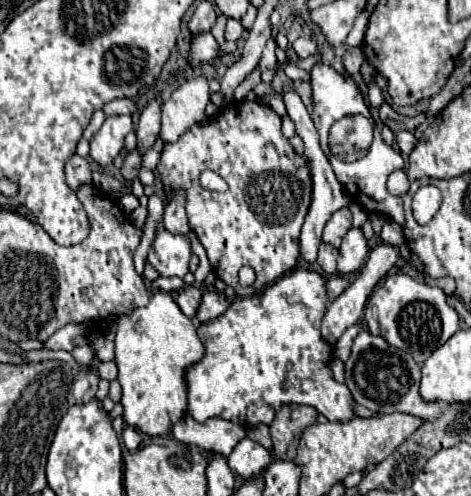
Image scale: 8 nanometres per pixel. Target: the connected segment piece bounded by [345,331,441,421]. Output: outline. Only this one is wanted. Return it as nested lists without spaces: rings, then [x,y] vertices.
[[[361,331],[351,347],[351,355],[345,361],[345,385],[349,387],[355,403],[377,411],[377,413],[407,413],[415,415],[423,421],[433,421],[441,415],[439,403],[425,403],[419,395],[421,371],[419,365],[407,351],[401,351],[389,343],[385,343],[379,335],[369,335],[369,331]]]

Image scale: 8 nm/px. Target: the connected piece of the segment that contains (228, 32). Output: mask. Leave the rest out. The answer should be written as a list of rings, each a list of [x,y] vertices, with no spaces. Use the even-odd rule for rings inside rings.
[[[229,19],[229,21],[227,21],[227,29],[225,29],[225,39],[227,39],[227,41],[237,41],[237,39],[241,37],[241,33],[243,33],[241,23],[235,21],[235,19]]]

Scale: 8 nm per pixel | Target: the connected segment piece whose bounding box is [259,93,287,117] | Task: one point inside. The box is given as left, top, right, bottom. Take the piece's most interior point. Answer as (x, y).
(273, 100)

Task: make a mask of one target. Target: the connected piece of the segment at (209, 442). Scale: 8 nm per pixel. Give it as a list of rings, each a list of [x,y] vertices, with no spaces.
[[[189,415],[175,423],[171,433],[173,439],[181,443],[197,445],[199,449],[213,449],[225,457],[229,457],[233,447],[245,437],[245,429],[241,425],[223,419],[209,419],[203,425],[199,425]]]

